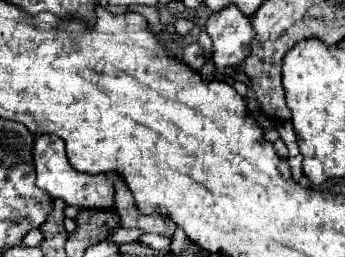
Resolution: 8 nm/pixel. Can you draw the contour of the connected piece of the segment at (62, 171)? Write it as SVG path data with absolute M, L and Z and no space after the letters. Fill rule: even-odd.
M38 135L34 141L34 171L36 185L50 193L54 199L64 199L66 205L82 207L82 209L112 209L114 203L114 181L104 175L90 175L76 171L66 157L64 141L56 135Z

